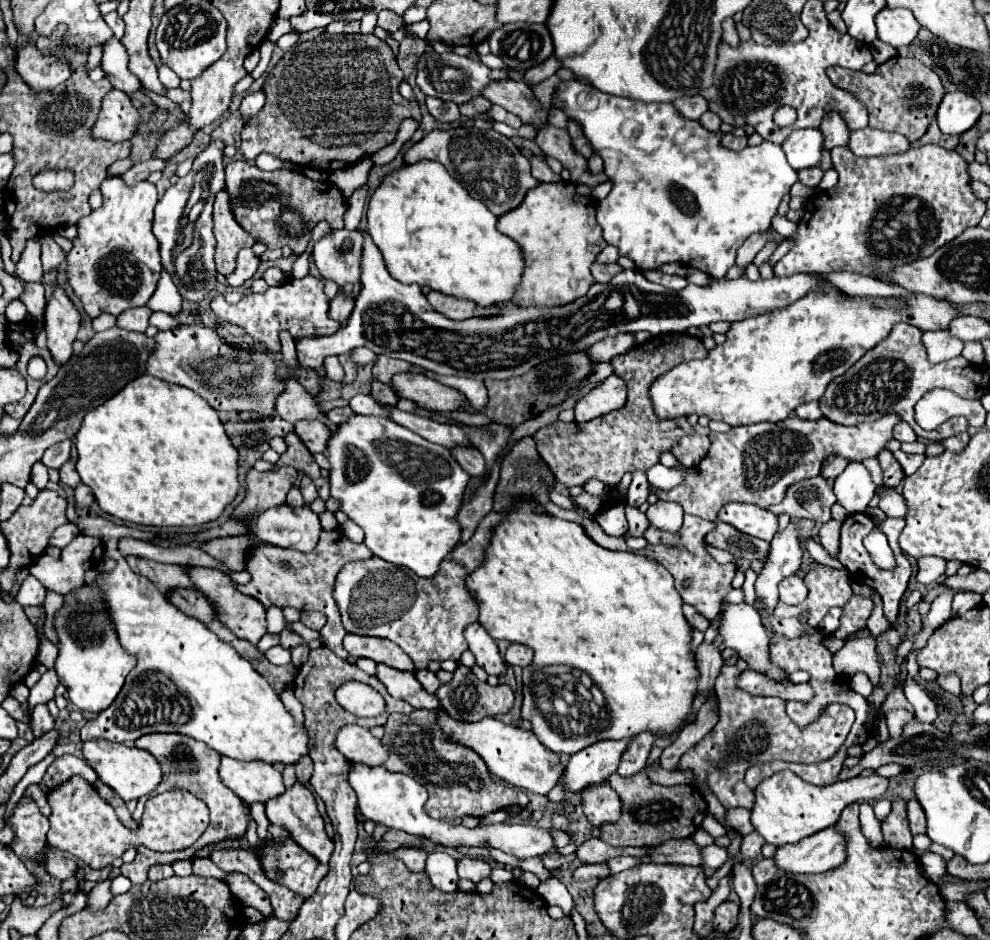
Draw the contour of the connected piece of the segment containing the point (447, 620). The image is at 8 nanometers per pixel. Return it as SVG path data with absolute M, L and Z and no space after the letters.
M372 556L370 560L350 562L342 572L336 576L334 584L334 600L338 604L342 624L346 632L360 634L360 636L380 636L388 638L398 644L406 654L412 656L416 668L426 668L430 660L460 660L460 654L468 648L464 640L466 626L478 620L478 603L466 588L468 572L462 568L460 562L446 558L434 578L420 578L414 576L408 568L398 568L382 558Z

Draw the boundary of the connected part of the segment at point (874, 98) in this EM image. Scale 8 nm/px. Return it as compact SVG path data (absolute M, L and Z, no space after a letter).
M892 58L876 68L876 72L864 74L864 72L854 72L846 68L828 68L828 78L832 80L834 86L858 96L862 104L868 108L870 116L870 126L878 130L888 130L888 132L898 132L906 136L910 142L920 140L930 122L936 116L936 108L944 96L944 86L934 70L924 66L916 58Z

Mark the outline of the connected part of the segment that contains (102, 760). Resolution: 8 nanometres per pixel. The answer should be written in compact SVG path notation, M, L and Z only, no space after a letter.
M88 740L82 746L82 754L88 766L92 766L94 772L98 774L98 780L110 786L126 802L138 800L140 796L152 792L162 780L158 760L150 752L140 750L140 748L128 748L124 744L114 744L108 740Z

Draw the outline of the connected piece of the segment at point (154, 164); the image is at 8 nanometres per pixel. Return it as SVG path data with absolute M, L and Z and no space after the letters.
M150 158L150 160L144 160L144 162L140 162L140 164L134 164L128 172L124 172L124 174L122 174L122 178L126 180L126 184L134 186L134 184L138 184L138 182L146 180L152 172L162 170L164 166L166 166L166 162L164 162L164 160Z

